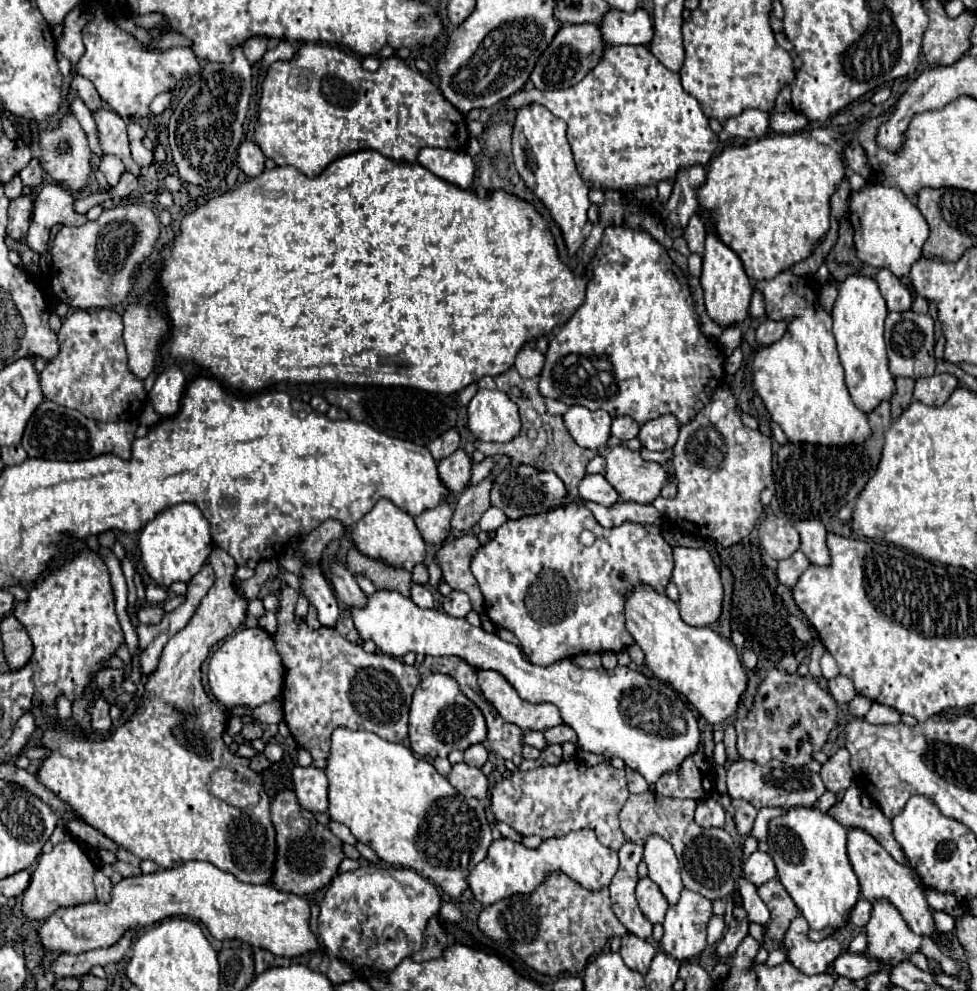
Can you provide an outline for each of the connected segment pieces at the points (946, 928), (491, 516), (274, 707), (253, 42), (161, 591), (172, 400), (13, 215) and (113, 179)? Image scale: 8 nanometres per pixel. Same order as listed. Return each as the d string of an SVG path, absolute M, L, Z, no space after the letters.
M934 911L934 921L936 921L936 927L942 931L942 933L950 933L954 929L954 917L948 915L948 913L936 913Z
M490 507L490 509L482 515L482 519L480 519L478 525L480 525L482 531L496 531L504 521L506 521L504 511L498 509L498 507Z
M270 701L270 703L266 703L266 705L260 705L260 707L256 707L250 715L256 717L258 721L262 721L262 723L274 723L274 725L280 723L282 717L284 717L282 705L280 705L278 701Z
M252 37L242 45L246 55L264 55L266 53L266 39L264 37Z
M152 583L152 585L146 587L146 601L148 601L150 605L164 603L166 599L168 599L168 591L166 591L164 587L160 587L160 585L156 585L156 583Z
M170 369L170 371L164 371L162 375L158 375L148 397L150 397L154 411L160 417L172 417L178 413L184 385L186 385L186 379L180 369Z
M20 195L18 199L12 199L10 211L8 211L8 235L22 241L28 233L28 219L32 213L32 197Z
M104 155L102 167L104 167L104 175L106 175L106 181L108 181L110 187L114 187L114 185L118 183L120 175L126 171L126 169L124 169L124 163L122 163L118 157L112 157L112 155L110 155L110 157Z

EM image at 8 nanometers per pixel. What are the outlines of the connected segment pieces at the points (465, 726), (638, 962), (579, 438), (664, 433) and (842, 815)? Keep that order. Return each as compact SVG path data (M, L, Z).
M432 673L420 681L410 705L410 745L426 757L448 757L454 749L468 749L486 739L486 721L480 709L460 691L454 677Z
M626 933L622 937L620 955L622 955L624 963L630 969L646 975L648 973L648 967L650 967L650 961L656 955L656 949L646 939L640 939L640 937L632 935L632 933Z
M572 405L564 413L564 423L580 447L598 449L606 445L610 437L612 417L602 409L590 411L590 409L584 409L582 405Z
M662 415L658 419L644 423L638 437L646 449L664 451L676 443L678 431L680 431L680 421L674 415Z
M856 785L848 787L842 795L840 801L836 801L830 809L828 815L832 819L836 819L840 825L844 827L854 827L854 829L862 829L866 833L870 833L896 861L908 865L908 861L904 859L904 853L900 849L900 845L896 845L894 837L892 837L892 825L890 819L886 819L882 815L882 811L872 811L870 807L862 807L860 803L860 791Z

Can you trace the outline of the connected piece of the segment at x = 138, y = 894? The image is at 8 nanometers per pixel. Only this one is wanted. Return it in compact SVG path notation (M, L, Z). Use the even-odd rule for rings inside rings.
M188 861L176 869L122 879L114 885L110 903L62 907L42 923L38 935L44 949L84 953L88 949L112 947L126 931L176 915L198 919L220 941L238 939L268 949L278 957L298 957L320 949L318 937L310 931L310 905L304 897L278 891L272 885L242 883L208 861Z

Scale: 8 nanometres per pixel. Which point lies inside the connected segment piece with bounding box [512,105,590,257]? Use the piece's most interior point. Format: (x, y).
(542, 154)

